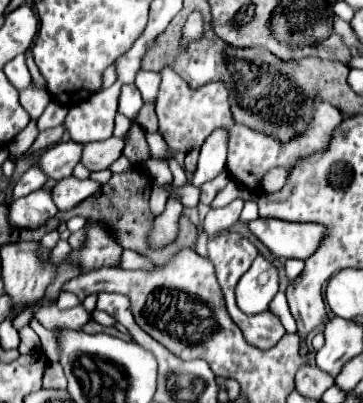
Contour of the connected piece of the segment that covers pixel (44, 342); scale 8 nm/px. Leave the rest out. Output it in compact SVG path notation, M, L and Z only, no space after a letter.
M34 317L29 323L30 327L39 335L41 351L51 363L59 362L60 349L56 343L56 330L44 328Z

